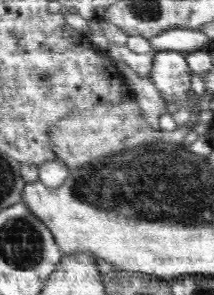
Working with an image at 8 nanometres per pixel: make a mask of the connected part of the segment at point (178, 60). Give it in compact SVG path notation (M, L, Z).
M158 51L154 56L149 79L167 105L179 105L187 109L192 72L186 60L186 53Z

